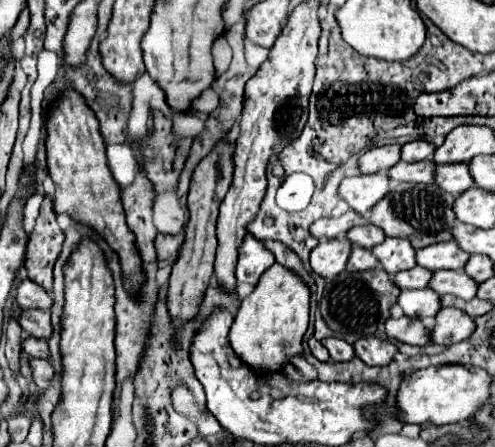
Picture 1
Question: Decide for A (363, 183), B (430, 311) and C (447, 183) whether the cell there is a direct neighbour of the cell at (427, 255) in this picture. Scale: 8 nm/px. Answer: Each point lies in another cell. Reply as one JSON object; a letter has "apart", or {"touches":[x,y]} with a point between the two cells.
{"A":"apart","B":"apart","C":"apart"}

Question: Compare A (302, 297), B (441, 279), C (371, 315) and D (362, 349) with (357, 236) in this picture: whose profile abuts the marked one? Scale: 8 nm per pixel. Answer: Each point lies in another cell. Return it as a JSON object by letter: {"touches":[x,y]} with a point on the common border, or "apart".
{"A":"apart","B":"apart","C":"apart","D":"apart"}

